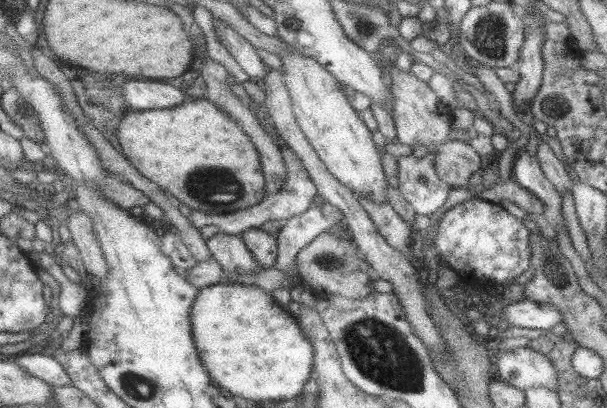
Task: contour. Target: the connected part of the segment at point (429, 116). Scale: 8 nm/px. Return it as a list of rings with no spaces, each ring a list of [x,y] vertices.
[[[392,65],[389,70],[392,77],[394,100],[391,108],[398,126],[398,135],[401,143],[415,147],[418,145],[429,146],[429,152],[436,155],[436,167],[440,177],[450,183],[453,188],[468,184],[472,173],[486,167],[481,155],[467,141],[459,145],[452,138],[453,123],[455,119],[454,109],[448,105],[440,94],[436,92],[430,82],[419,79],[411,70],[406,71]]]

